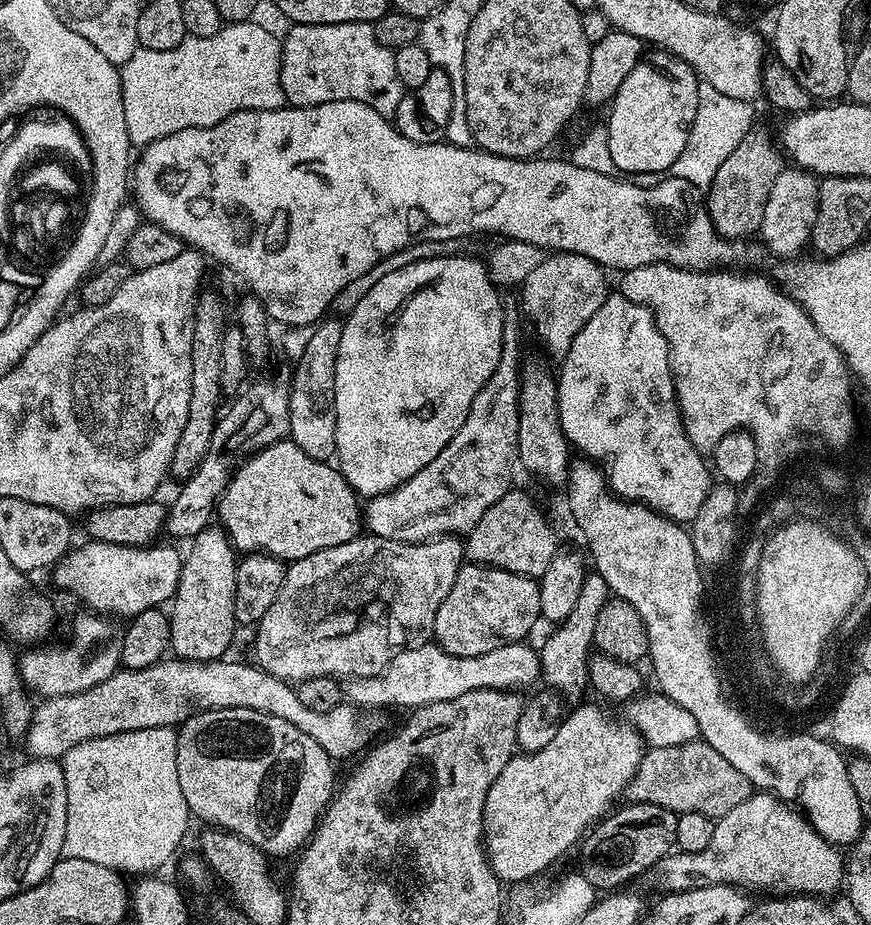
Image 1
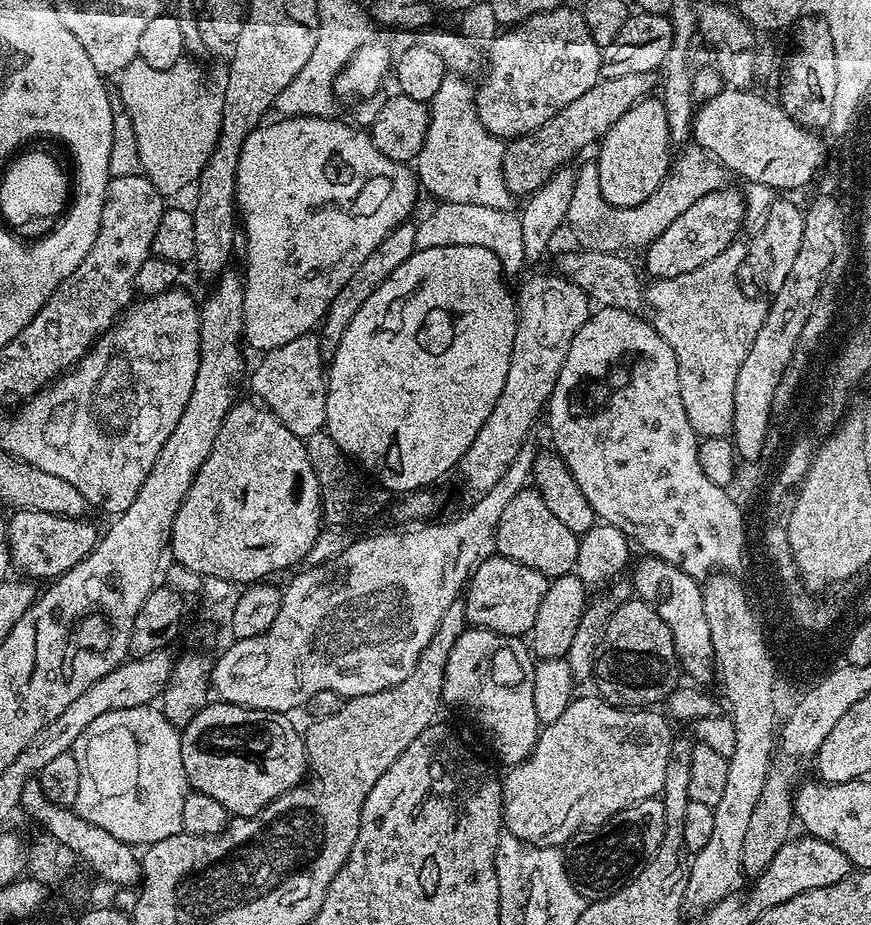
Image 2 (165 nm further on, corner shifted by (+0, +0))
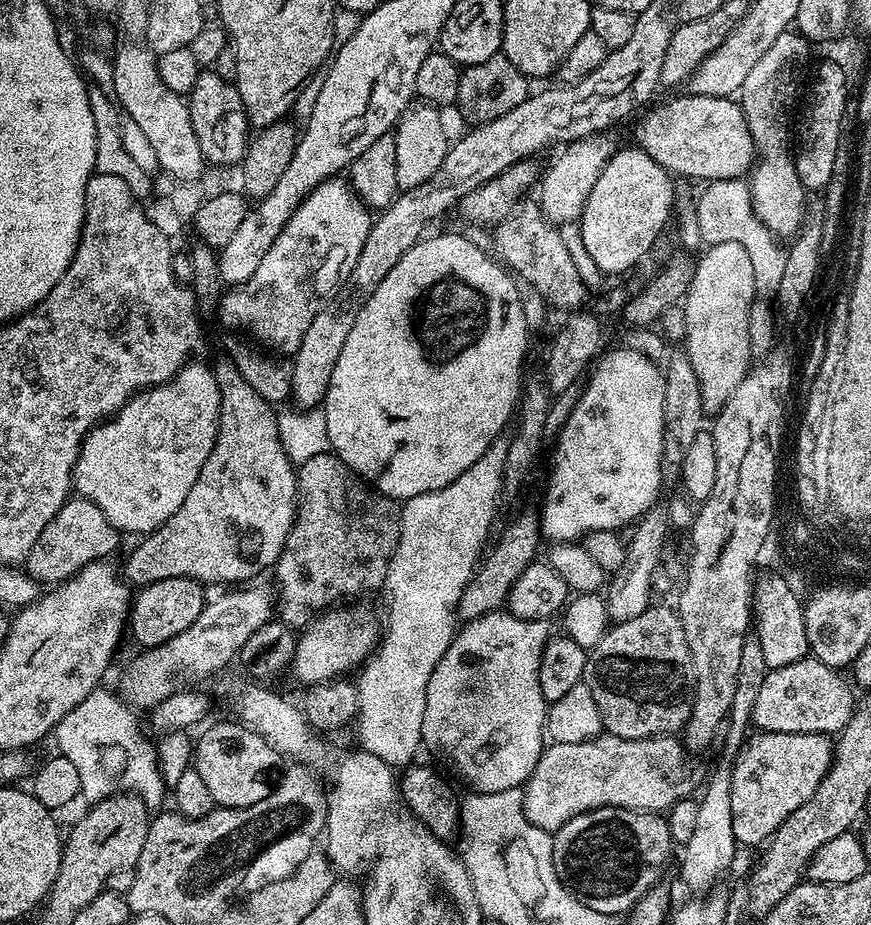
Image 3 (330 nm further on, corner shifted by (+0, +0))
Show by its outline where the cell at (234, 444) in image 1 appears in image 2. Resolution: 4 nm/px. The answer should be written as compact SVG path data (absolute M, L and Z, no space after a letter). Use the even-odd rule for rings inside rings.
M319 335L299 336L286 346L263 353L259 359L260 365L250 372L255 399L298 437L307 438L321 431L326 418L326 366L320 354Z

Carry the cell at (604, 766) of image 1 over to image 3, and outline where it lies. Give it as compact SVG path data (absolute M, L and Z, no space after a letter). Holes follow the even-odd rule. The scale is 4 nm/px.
M601 734L577 744L549 743L543 749L533 774L524 784L524 813L529 822L555 834L570 818L595 808L635 808L646 812L663 813L682 796L680 779L684 776L686 753L675 735L648 736L644 740L627 740Z

